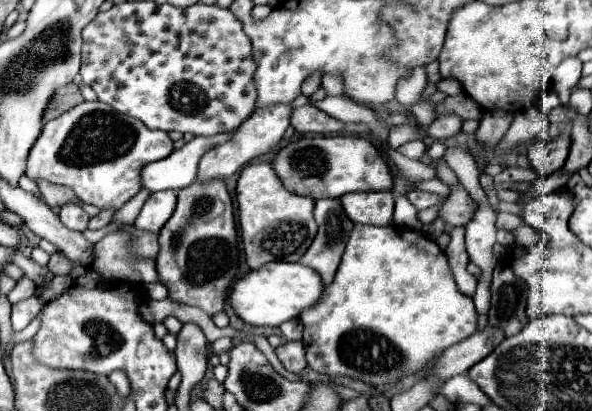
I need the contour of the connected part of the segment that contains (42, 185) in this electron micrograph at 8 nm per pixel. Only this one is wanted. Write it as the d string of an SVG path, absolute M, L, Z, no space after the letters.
M37 179L35 183L37 183L37 187L39 187L41 197L45 199L45 203L47 203L49 207L61 207L61 205L65 205L65 203L69 203L69 201L79 203L79 199L73 195L73 191L71 191L69 187L61 187L61 185L43 181L43 179Z

